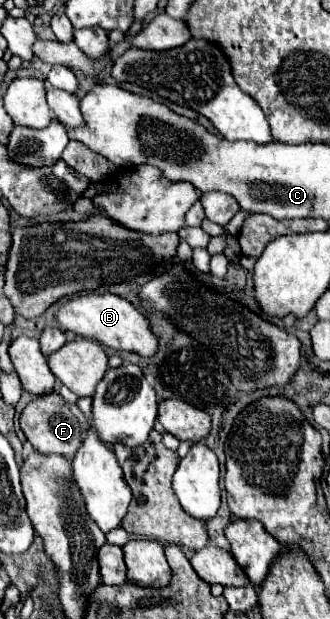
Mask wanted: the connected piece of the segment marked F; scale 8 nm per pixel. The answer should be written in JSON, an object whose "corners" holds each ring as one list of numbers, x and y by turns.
{"corners":[[52,391,36,397,32,403,26,405,26,409,20,415,20,427,26,439,32,443,32,447,38,449,40,453,58,453,64,455,68,461,72,461,76,451,84,443,90,425,76,403,66,403,56,391]]}

